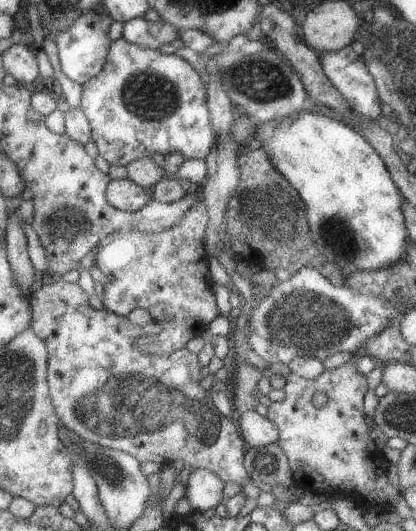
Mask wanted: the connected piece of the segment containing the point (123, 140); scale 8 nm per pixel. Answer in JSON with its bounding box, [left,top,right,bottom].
[81,35,218,167]

